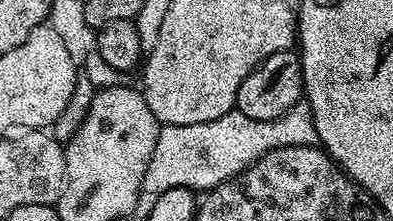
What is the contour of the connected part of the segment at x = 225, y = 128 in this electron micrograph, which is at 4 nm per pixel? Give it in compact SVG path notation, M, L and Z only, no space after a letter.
M304 100L288 108L288 112L276 120L252 120L252 116L244 116L235 108L220 116L220 120L208 120L204 124L162 126L156 148L152 148L152 160L148 160L148 172L144 172L142 193L157 196L177 186L205 192L243 174L253 162L260 160L260 156L276 148L313 146L317 142L316 124Z

